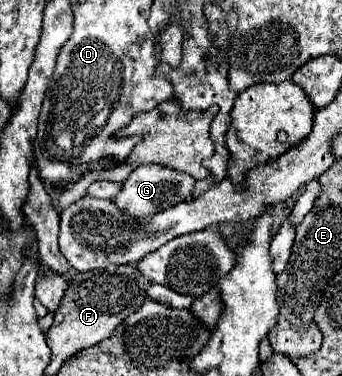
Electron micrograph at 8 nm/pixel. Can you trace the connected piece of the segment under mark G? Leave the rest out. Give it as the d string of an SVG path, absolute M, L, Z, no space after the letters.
M142 165L130 173L130 177L126 179L126 183L124 183L122 191L118 193L118 197L114 199L114 203L118 205L118 209L130 213L132 217L142 219L156 211L162 211L166 207L172 207L172 205L178 205L178 203L190 199L192 191L194 191L194 183L196 183L196 179L188 173L170 169L170 167L162 167L162 165Z

